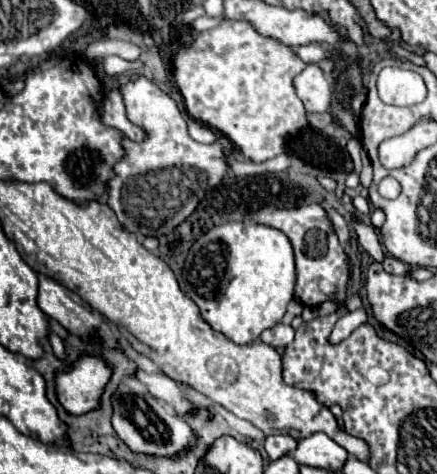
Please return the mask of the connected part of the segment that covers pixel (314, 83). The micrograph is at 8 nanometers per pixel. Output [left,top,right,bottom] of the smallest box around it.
[293,63,333,113]

